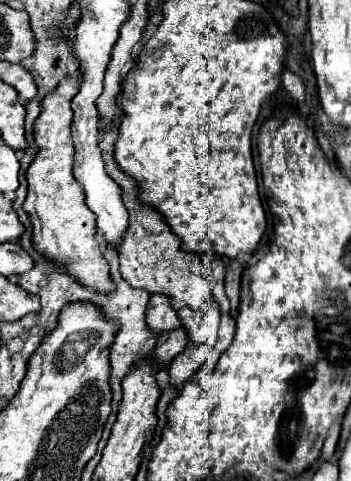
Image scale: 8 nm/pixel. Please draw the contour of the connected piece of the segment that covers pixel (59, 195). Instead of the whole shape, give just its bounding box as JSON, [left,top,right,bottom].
[24,74,114,294]

